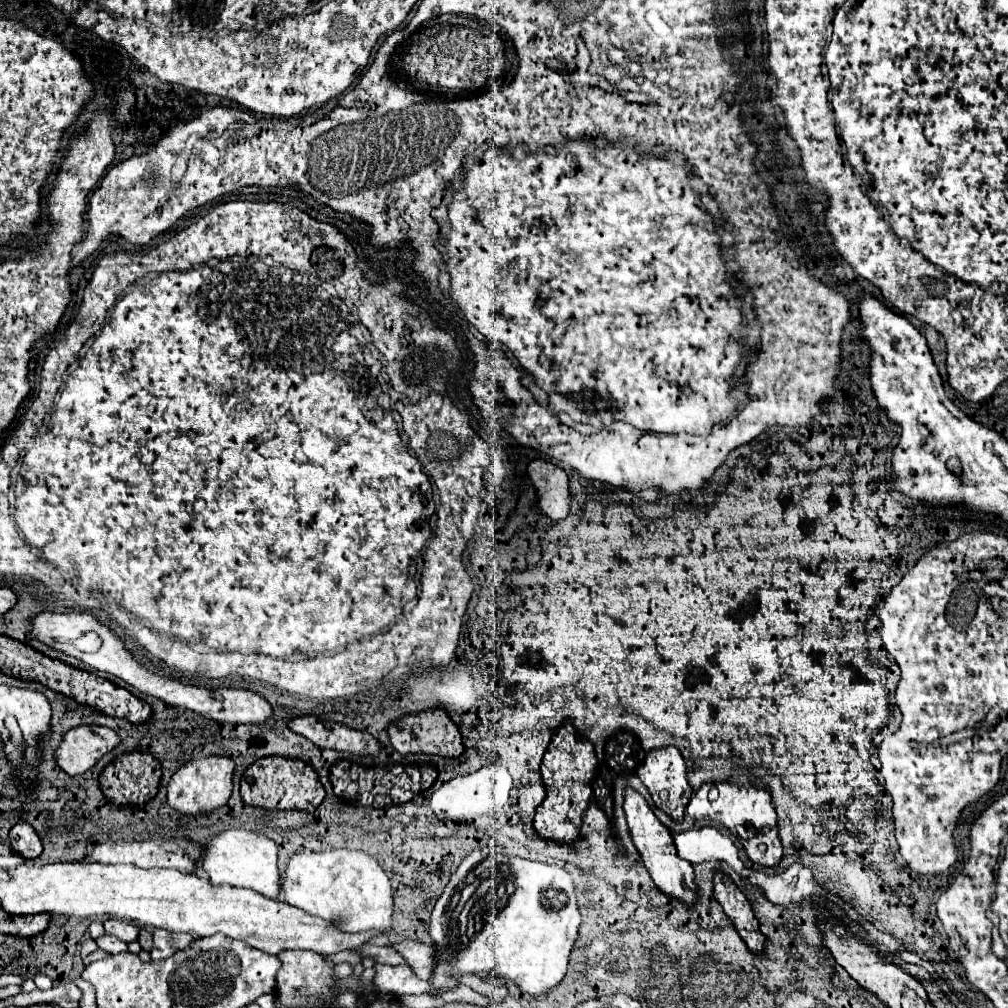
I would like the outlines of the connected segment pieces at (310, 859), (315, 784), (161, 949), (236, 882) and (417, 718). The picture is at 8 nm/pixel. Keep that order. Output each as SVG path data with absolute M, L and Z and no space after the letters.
M332 848L324 852L300 850L280 874L280 894L292 906L308 914L346 922L354 932L390 930L392 926L392 886L380 864L362 850Z
M266 756L256 760L250 768L246 768L240 780L242 800L252 806L274 808L274 810L308 810L314 812L322 802L322 784L318 780L316 770L302 760L292 760L284 756Z
M156 928L152 932L154 936L154 942L152 942L152 950L150 950L150 956L152 960L164 960L164 958L170 958L176 950L172 948L172 940L174 940L174 934L170 934L168 930L162 930L162 928Z
M230 828L214 834L204 850L202 866L210 876L212 884L230 884L240 888L250 888L264 896L276 898L278 896L278 868L276 856L278 848L272 838L266 834L246 830L246 828Z
M432 708L432 710L408 714L398 718L396 722L390 722L390 740L400 754L428 752L428 754L440 754L444 758L458 758L464 752L460 730L444 708Z

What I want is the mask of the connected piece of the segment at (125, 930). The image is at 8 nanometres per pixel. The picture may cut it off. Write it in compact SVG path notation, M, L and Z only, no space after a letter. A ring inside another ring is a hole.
M110 918L104 922L104 928L106 928L106 934L114 934L116 938L120 938L124 942L134 942L138 938L138 928L130 922Z

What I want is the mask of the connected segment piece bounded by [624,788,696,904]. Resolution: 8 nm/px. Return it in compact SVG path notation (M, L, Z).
M626 788L624 790L624 814L626 814L630 838L632 838L634 846L636 846L636 850L640 852L642 862L644 862L646 870L650 872L654 884L664 894L680 898L686 904L694 904L696 902L696 886L694 886L692 864L682 860L682 858L678 858L678 854L674 850L674 840L672 840L670 830L664 824L660 824L660 820L650 810L648 802L634 788Z

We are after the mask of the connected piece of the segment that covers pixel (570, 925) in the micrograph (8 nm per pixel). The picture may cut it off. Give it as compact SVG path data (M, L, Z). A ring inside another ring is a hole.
M478 848L470 852L462 864L452 874L448 886L444 888L442 896L438 898L432 922L430 922L430 936L436 946L436 974L430 980L438 992L446 992L458 986L456 976L460 974L476 974L476 972L490 972L496 970L498 976L506 980L514 980L518 988L528 994L540 996L548 988L556 986L568 966L570 950L578 938L580 928L580 910L576 904L576 890L570 872L560 866L550 866L542 862L532 862L520 856L504 856L504 854L490 854L484 856L484 850ZM556 892L564 892L568 896L566 904L556 910L552 900Z

